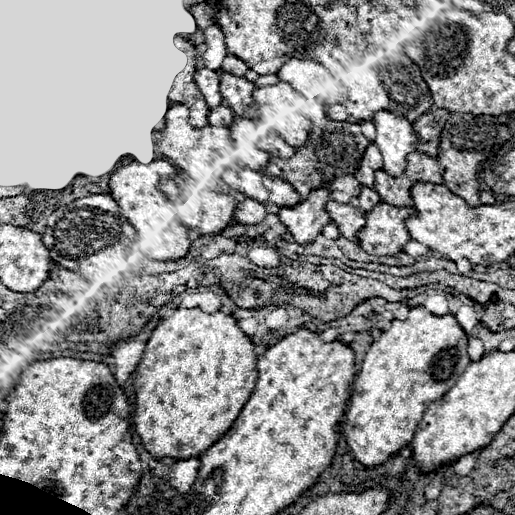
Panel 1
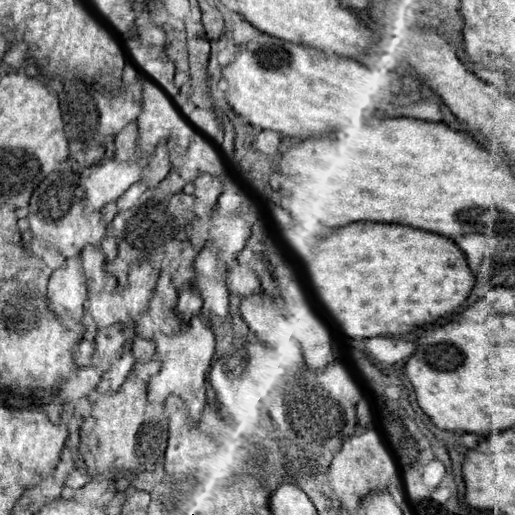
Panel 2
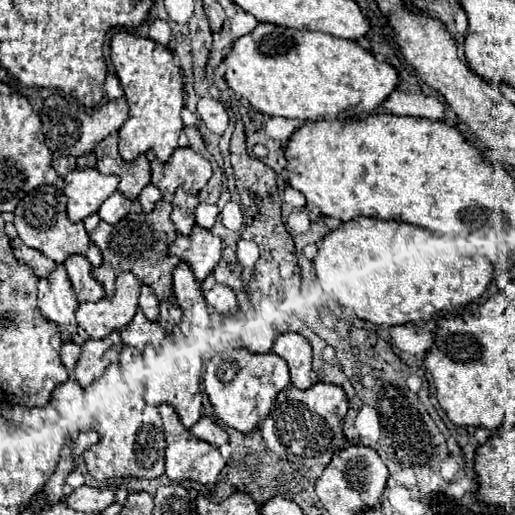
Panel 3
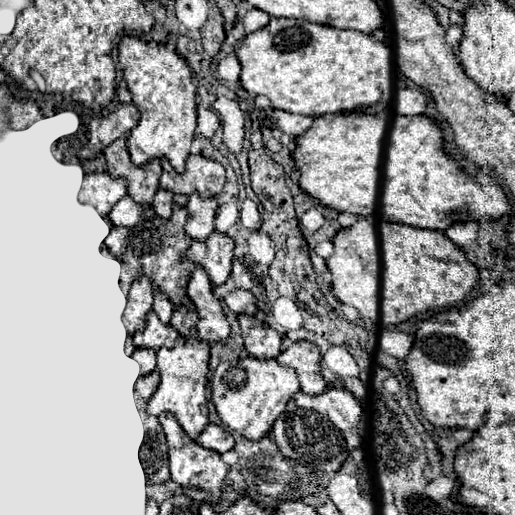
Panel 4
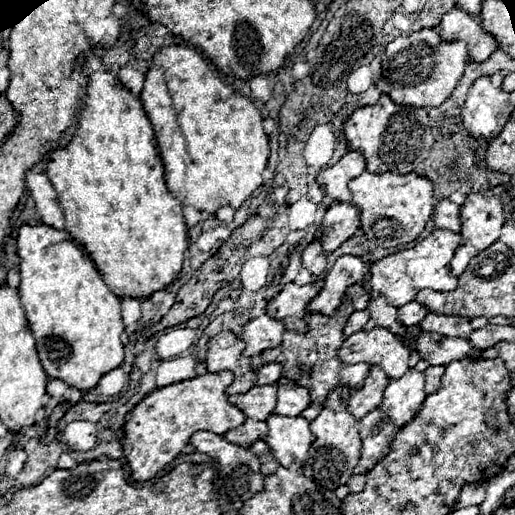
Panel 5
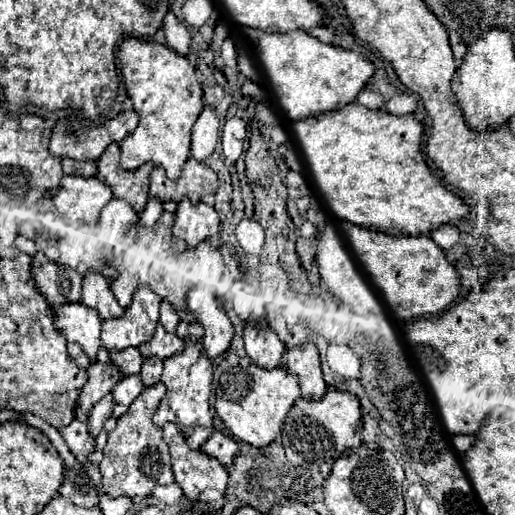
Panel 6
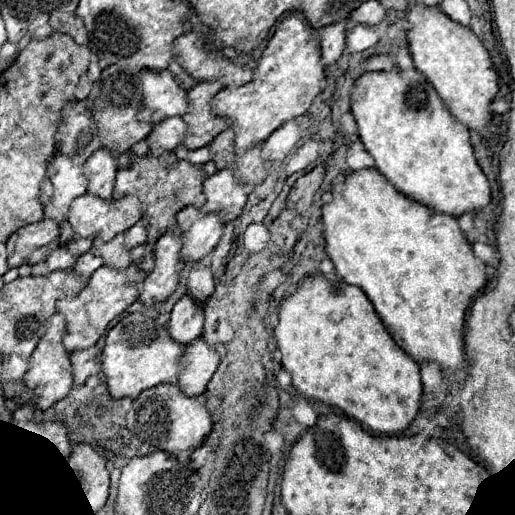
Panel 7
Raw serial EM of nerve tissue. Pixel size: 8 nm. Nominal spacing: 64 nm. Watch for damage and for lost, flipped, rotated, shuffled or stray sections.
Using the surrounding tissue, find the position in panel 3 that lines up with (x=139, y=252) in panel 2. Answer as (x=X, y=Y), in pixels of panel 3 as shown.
(x=124, y=257)

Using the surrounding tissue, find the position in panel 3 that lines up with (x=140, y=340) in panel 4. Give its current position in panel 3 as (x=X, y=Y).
(x=127, y=343)

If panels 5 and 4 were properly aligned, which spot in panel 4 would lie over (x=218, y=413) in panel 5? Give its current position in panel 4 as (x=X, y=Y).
(x=147, y=150)

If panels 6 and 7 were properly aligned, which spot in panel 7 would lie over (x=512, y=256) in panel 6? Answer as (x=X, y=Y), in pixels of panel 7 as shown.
(x=465, y=441)

